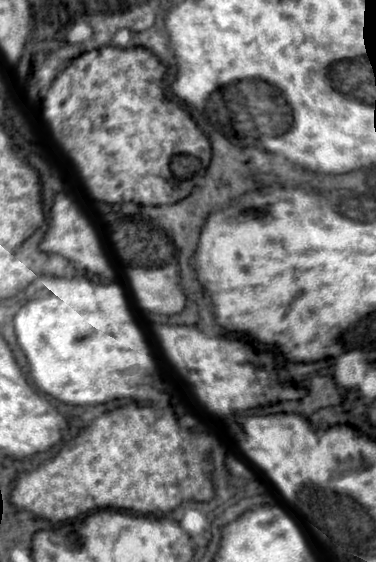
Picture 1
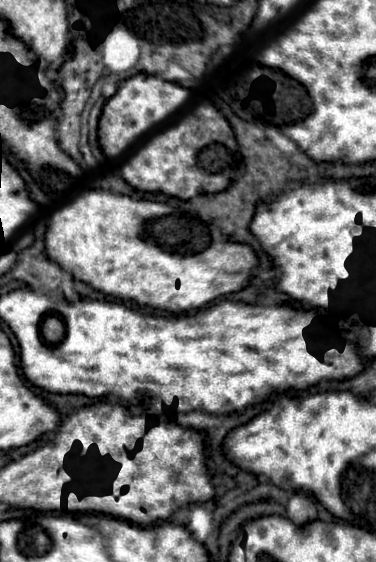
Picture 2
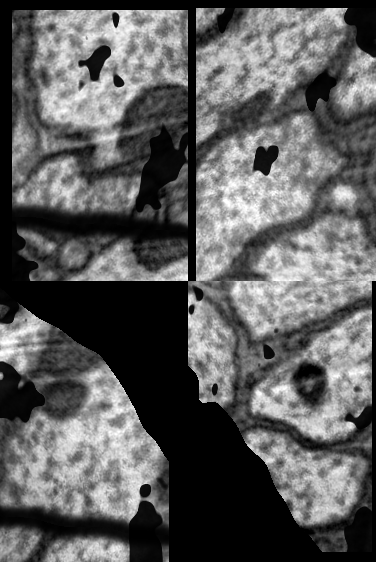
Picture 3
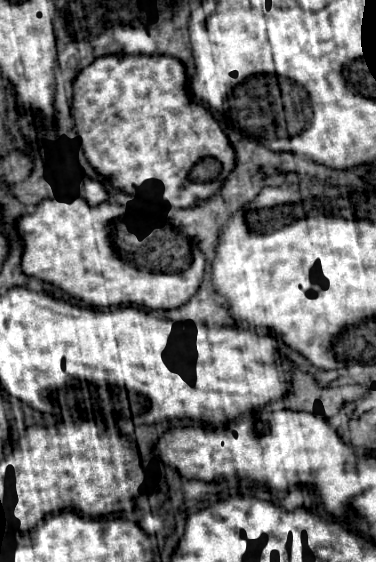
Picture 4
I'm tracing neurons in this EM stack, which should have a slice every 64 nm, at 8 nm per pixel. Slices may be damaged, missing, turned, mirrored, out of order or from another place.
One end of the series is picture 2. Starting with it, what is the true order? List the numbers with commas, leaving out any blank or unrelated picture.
2, 3, 1, 4

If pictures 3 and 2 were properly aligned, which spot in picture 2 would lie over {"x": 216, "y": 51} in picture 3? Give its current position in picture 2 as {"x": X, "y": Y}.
{"x": 140, "y": 327}

